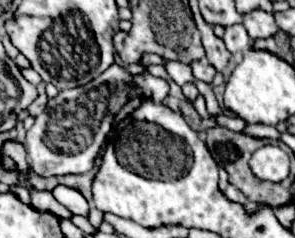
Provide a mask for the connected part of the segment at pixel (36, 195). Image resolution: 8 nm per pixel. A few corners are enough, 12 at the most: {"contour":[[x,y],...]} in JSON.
{"contour":[[36,190],[30,192],[32,206],[48,210],[58,218],[70,220],[72,212],[58,204],[48,190]]}

